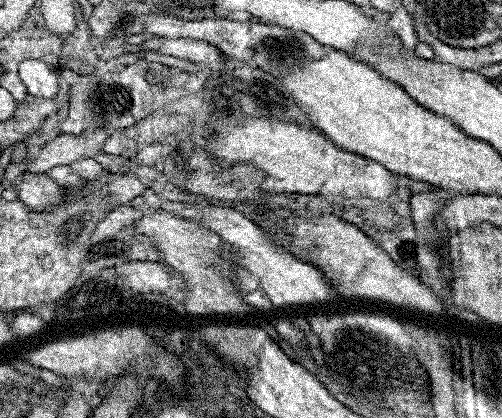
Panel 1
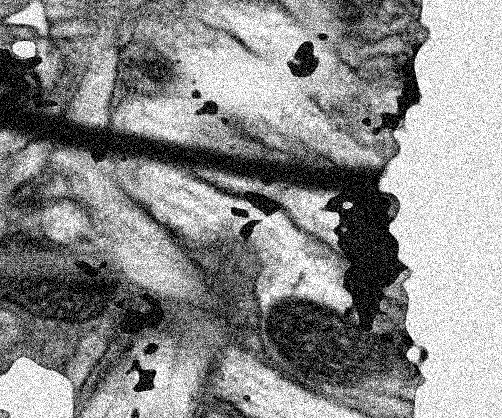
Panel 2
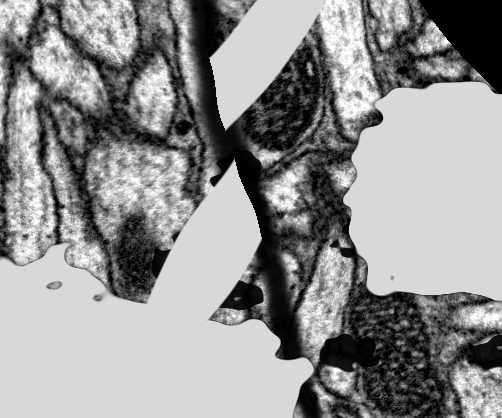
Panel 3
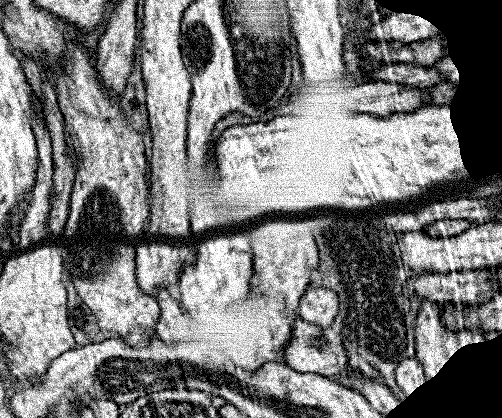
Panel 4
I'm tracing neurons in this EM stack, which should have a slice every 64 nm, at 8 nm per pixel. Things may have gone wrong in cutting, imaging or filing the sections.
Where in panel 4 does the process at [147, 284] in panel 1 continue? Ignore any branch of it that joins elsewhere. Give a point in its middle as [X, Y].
[319, 306]

